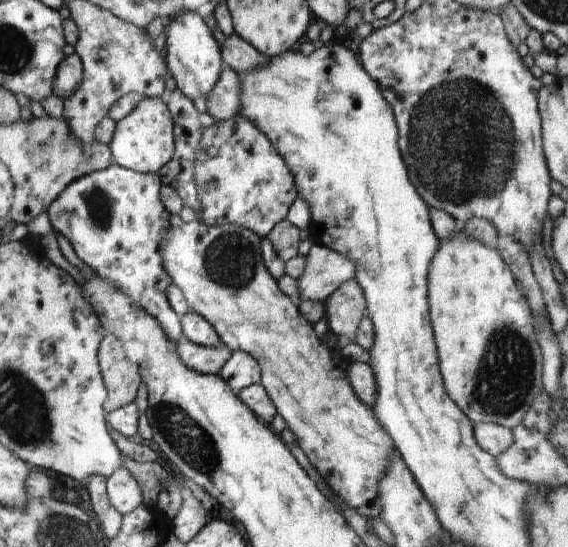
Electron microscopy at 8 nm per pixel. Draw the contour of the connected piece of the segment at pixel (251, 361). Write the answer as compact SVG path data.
M232 351L229 360L220 368L219 375L235 394L260 382L258 362L245 351Z

